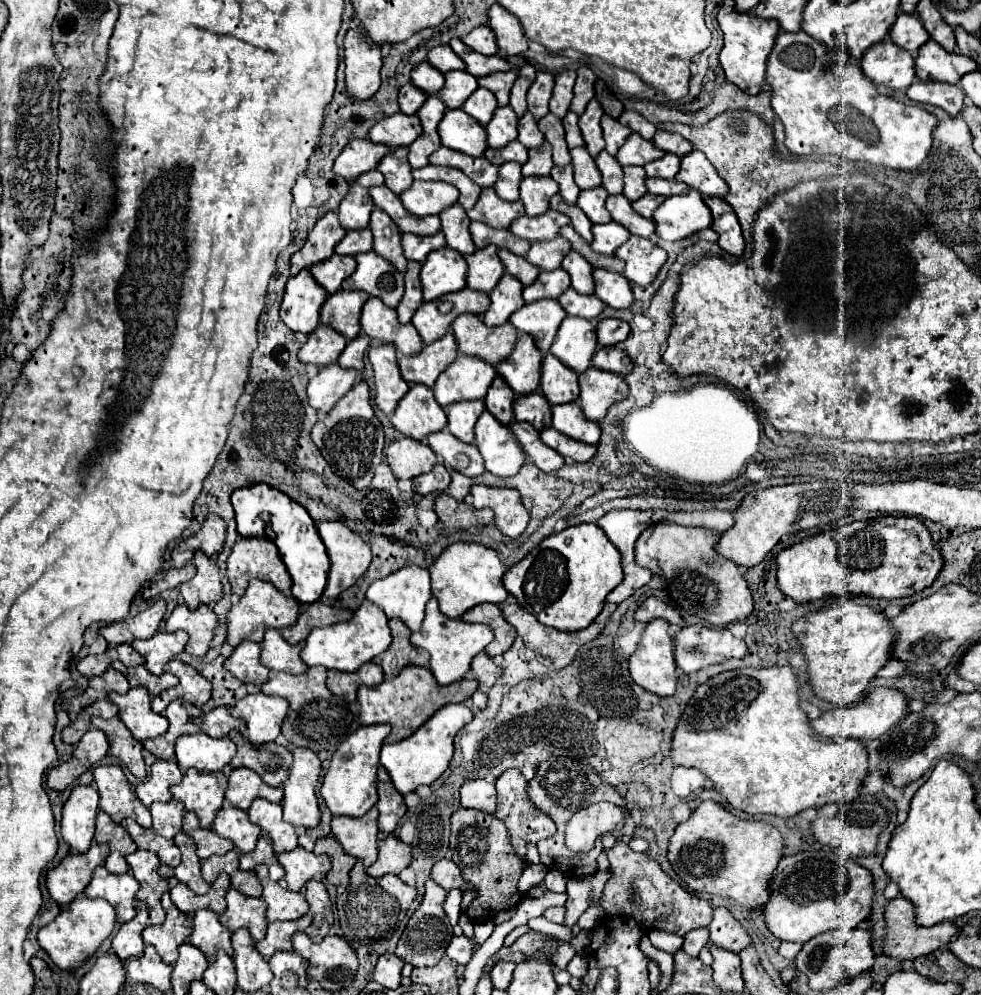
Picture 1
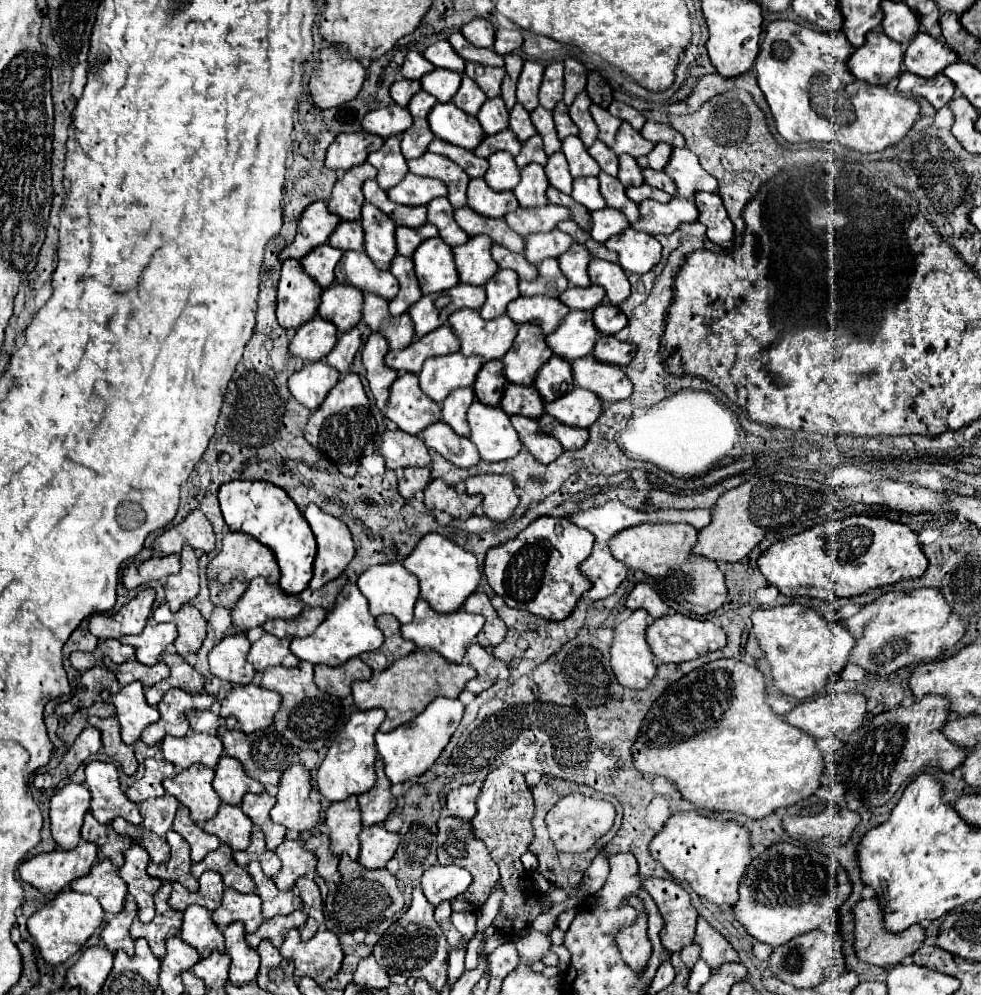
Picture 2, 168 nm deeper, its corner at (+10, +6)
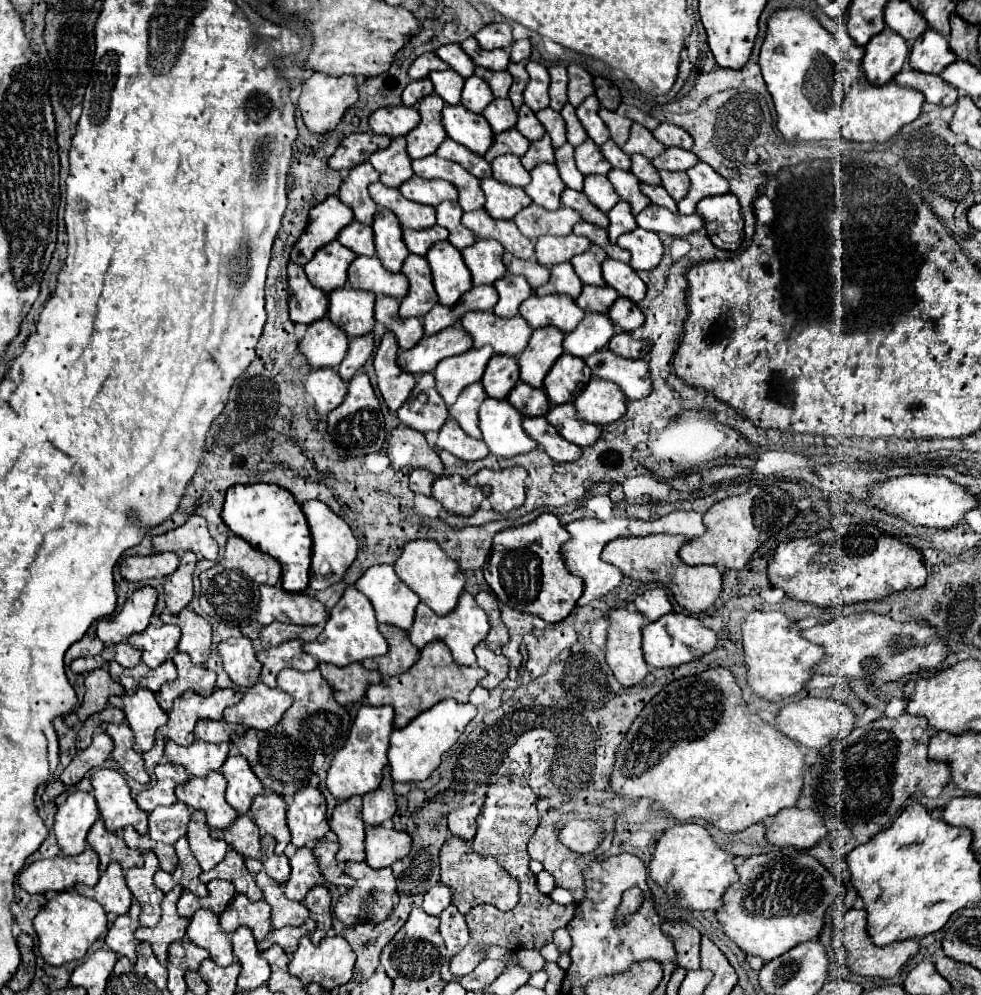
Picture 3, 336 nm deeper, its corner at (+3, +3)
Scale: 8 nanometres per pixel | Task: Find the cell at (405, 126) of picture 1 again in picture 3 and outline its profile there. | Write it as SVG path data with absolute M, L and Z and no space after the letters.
M408 106L380 108L370 116L370 128L374 134L386 134L390 138L406 136L420 122L420 114Z

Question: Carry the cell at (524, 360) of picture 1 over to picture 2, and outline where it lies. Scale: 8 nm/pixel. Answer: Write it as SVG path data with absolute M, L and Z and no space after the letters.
M533 323L521 325L513 347L503 357L507 381L517 385L531 385L537 371L551 355L553 351L549 351L543 331Z

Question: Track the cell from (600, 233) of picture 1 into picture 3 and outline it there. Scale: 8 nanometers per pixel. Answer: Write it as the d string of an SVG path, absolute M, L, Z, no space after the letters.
M618 202L610 212L608 212L608 218L610 218L610 226L608 226L608 238L612 244L616 244L616 238L624 232L632 232L636 228L636 220L634 216L630 214L630 206L628 202Z

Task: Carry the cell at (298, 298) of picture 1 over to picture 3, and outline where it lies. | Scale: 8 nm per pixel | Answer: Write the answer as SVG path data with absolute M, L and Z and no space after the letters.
M288 264L288 310L294 324L312 324L326 316L328 296L310 284L306 272L298 264Z

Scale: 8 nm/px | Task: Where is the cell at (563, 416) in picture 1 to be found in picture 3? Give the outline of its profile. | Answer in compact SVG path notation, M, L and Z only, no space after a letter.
M594 376L582 394L574 400L574 408L582 422L606 426L622 418L626 412L626 398L616 384Z

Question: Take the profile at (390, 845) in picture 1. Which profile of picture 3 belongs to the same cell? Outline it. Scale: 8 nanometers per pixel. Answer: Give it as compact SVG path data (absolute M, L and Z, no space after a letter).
M368 828L366 830L366 864L370 868L386 868L392 862L402 860L412 846L412 838L406 832L394 828Z

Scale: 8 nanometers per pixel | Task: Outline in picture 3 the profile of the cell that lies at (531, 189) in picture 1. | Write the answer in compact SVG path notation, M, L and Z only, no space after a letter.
M538 164L534 170L530 170L530 176L532 182L524 190L532 198L532 202L546 210L560 208L560 192L566 186L558 176L556 164Z

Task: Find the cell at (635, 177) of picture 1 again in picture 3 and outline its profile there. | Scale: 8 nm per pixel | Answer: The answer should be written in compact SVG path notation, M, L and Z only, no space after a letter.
M632 154L632 168L630 172L644 184L650 184L650 186L656 186L660 184L660 176L658 176L658 170L650 164L648 158L640 156L640 154Z

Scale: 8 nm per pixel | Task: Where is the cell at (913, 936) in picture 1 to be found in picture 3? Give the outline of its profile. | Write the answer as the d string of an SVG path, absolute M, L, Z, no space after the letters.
M848 910L838 922L836 922L836 930L834 930L834 940L836 940L836 948L838 948L838 936L840 936L840 944L846 948L848 960L846 966L860 974L860 976L880 976L880 978L892 978L896 976L906 962L918 954L920 944L918 940L910 938L908 942L894 942L890 946L876 946L874 942L870 942L868 930L866 930L866 910Z

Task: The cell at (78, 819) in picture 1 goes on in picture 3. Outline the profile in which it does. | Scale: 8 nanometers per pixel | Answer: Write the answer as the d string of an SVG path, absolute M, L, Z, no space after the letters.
M90 792L70 794L56 812L54 832L64 854L76 856L86 848L86 834L98 820L98 806Z

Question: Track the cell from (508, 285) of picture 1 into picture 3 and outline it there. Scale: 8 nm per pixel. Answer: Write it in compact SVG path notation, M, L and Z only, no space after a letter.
M510 272L504 278L496 280L494 288L498 290L498 296L500 296L500 300L494 306L494 314L498 318L512 318L510 314L518 314L520 304L528 296L532 296L530 284L522 276L516 276L516 274L510 274Z

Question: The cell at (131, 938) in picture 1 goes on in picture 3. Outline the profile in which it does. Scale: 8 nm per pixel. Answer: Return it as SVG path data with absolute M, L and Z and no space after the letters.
M134 902L126 914L116 918L116 922L106 934L108 948L114 950L118 956L128 956L130 962L136 962L136 946L140 944L134 938L134 932L140 926L138 916L140 916L140 904Z

